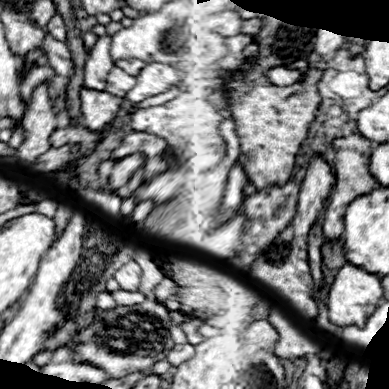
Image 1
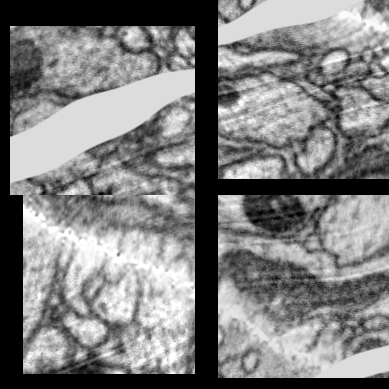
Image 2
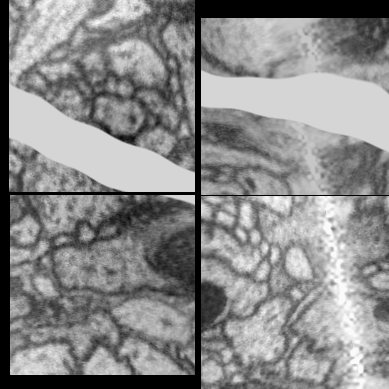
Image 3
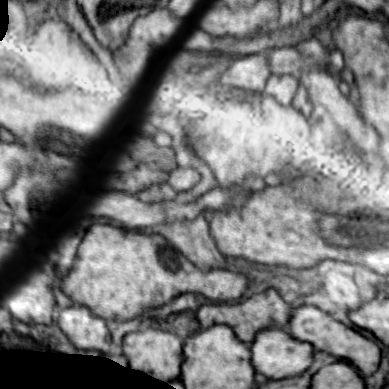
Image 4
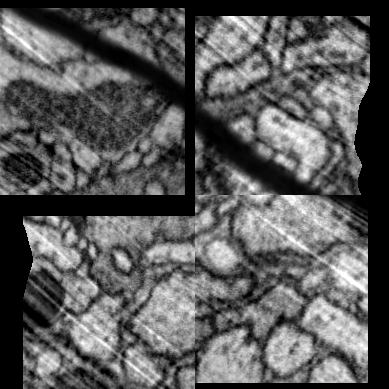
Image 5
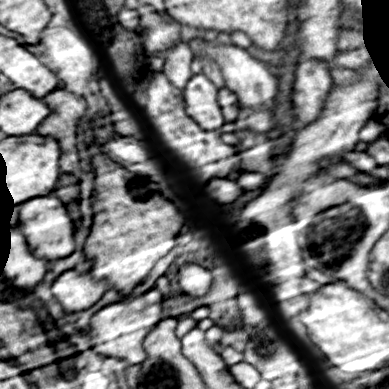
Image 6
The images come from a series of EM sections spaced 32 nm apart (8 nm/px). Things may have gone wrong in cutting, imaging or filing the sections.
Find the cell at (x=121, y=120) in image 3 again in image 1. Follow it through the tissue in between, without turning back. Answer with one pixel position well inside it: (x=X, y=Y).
(x=156, y=78)

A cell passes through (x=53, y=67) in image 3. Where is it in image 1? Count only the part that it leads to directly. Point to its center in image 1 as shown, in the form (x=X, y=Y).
(x=100, y=108)

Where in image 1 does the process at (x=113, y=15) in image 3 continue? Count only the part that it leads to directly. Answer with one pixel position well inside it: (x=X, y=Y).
(x=38, y=122)

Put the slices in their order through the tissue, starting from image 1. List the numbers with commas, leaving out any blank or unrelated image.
1, 4, 5, 2, 6, 3

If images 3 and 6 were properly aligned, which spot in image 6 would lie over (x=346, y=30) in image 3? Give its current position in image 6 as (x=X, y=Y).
(x=332, y=250)

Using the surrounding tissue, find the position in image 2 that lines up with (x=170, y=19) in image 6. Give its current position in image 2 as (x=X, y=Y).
(x=34, y=337)

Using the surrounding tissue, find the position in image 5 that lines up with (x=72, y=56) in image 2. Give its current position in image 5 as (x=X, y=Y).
(x=320, y=207)

